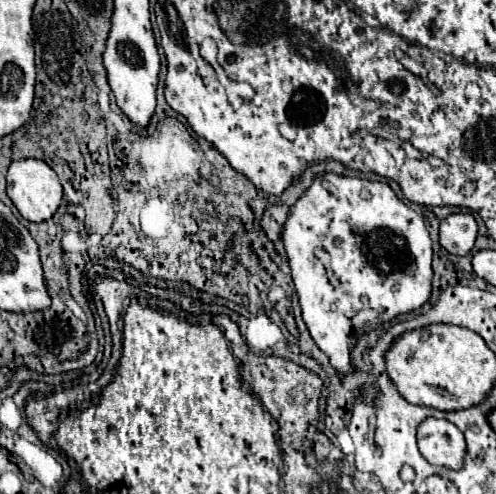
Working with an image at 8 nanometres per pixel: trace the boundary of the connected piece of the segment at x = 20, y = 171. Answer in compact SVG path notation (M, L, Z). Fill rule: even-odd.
M40 159L12 161L12 165L8 167L6 181L8 181L8 197L12 199L12 203L20 211L20 215L28 221L46 221L46 219L50 219L56 213L56 209L62 201L62 185L58 181L58 175L54 173L54 169L50 169Z

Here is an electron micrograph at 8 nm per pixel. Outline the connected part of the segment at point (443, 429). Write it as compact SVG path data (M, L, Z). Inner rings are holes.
M426 417L418 425L418 449L426 457L426 461L458 469L462 467L462 455L466 453L466 443L464 435L448 419Z

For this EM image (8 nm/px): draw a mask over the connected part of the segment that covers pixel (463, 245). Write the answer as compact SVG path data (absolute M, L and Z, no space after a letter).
M452 213L440 221L440 245L452 255L466 255L474 247L476 233L472 213Z

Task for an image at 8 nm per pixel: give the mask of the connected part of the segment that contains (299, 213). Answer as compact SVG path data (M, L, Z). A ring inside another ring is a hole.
M324 171L322 177L314 177L312 179L312 185L290 207L288 219L286 219L284 227L282 227L282 241L284 241L284 249L286 249L286 255L288 255L290 269L292 269L292 279L294 279L294 285L296 285L296 293L300 297L302 317L306 321L306 327L308 327L312 339L316 341L316 345L330 357L332 367L340 375L346 375L352 369L350 357L348 357L348 351L352 347L352 323L350 323L350 317L356 311L360 311L360 309L382 309L382 315L386 319L392 319L392 317L396 317L400 313L408 313L408 311L414 311L414 309L422 307L428 301L428 297L430 297L432 243L430 243L430 237L428 237L428 229L424 225L424 219L414 209L410 209L402 199L398 199L388 183L368 181L368 179L360 179L360 177L352 177L352 175L338 175L338 173L332 173L332 171Z

